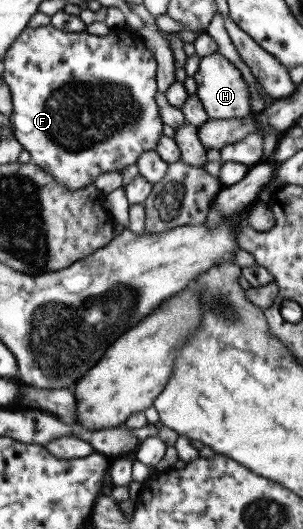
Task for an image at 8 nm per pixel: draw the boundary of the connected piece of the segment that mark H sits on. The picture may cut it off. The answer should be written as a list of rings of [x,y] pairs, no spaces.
[[[214,52],[213,54],[201,57],[196,72],[192,79],[196,84],[195,95],[202,105],[205,115],[210,119],[243,119],[252,115],[251,96],[248,90],[246,79],[230,63],[226,57]]]

